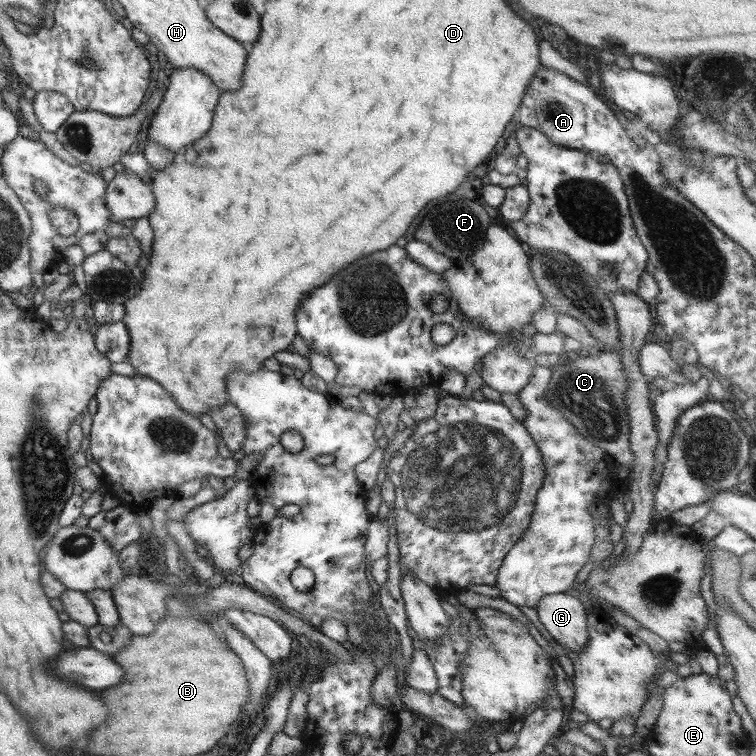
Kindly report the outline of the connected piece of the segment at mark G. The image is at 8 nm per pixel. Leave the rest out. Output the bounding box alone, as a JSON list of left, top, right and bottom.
[531,593,588,650]

